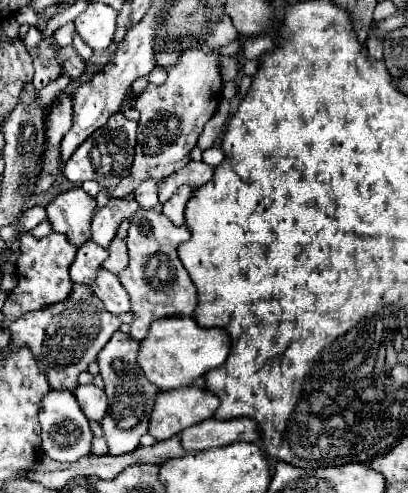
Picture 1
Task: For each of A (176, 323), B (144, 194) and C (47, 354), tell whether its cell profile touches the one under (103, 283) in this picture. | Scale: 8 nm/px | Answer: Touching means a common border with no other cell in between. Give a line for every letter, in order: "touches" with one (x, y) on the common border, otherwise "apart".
A: apart
B: apart
C: touches (102, 302)

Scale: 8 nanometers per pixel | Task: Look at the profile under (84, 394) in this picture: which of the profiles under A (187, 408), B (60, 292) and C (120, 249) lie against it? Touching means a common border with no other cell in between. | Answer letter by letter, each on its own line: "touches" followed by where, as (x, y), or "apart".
A: apart
B: apart
C: apart

